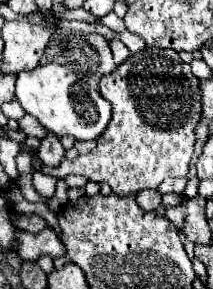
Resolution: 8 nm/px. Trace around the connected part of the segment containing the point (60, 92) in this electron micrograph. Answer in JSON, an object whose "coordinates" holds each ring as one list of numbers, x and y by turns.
{"coordinates":[[58,63,38,65,32,71,20,71,16,79,16,99,28,115,36,117,46,131,58,137,72,135,78,141,98,139,112,119,112,107,100,91,88,87,80,75]]}

